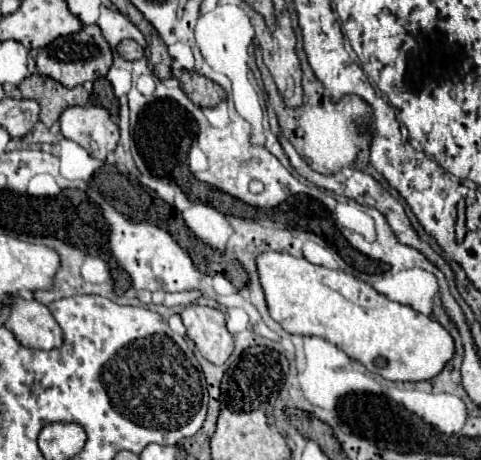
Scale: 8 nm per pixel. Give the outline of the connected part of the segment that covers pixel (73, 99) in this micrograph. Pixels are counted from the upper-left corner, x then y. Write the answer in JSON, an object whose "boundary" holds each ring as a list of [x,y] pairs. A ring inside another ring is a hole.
{"boundary":[[[32,74],[24,78],[18,88],[22,92],[22,98],[32,98],[42,106],[40,122],[44,122],[44,126],[48,128],[58,122],[64,108],[86,106],[90,102],[90,92],[84,86],[66,88],[54,78],[42,74]]]}

